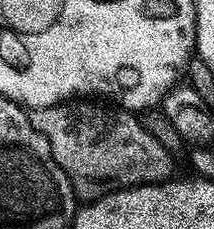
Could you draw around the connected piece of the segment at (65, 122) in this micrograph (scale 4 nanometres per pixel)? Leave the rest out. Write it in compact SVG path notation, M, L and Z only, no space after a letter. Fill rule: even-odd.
M63 102L47 108L31 108L32 126L48 138L54 161L62 167L79 201L89 202L119 188L140 184L160 184L175 175L175 157L148 130L141 119L117 106L105 108L102 102ZM78 103L78 104L74 104Z

